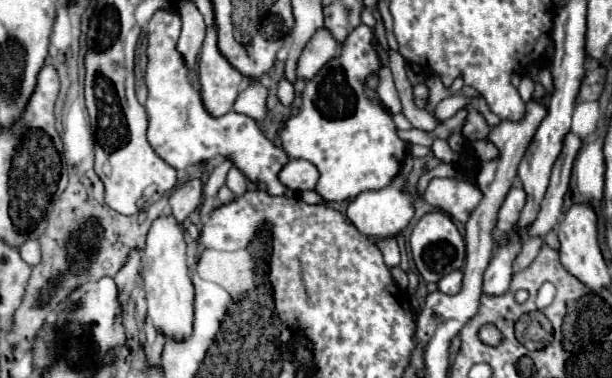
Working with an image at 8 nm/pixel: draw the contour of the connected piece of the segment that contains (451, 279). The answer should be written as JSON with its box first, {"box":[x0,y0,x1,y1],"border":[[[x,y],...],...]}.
{"box":[437,271,463,295],"border":[[[451,271],[451,273],[445,275],[437,285],[439,285],[439,291],[441,291],[441,293],[455,295],[455,293],[459,293],[459,287],[463,285],[463,273],[461,273],[461,271]]]}

